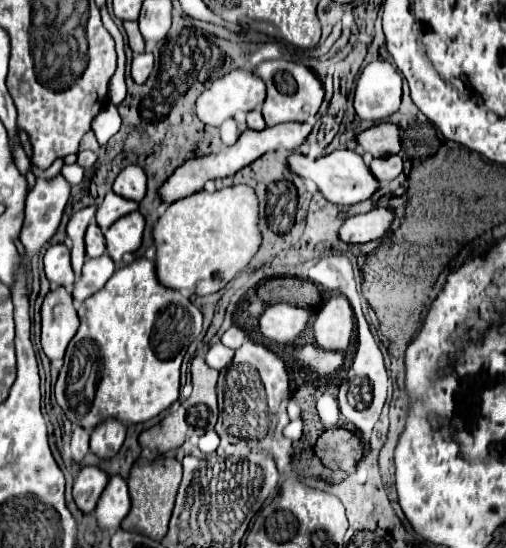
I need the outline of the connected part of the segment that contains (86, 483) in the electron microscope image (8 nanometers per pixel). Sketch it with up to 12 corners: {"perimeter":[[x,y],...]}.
{"perimeter":[[83,467],[73,499],[83,513],[93,513],[107,487],[107,475]]}

